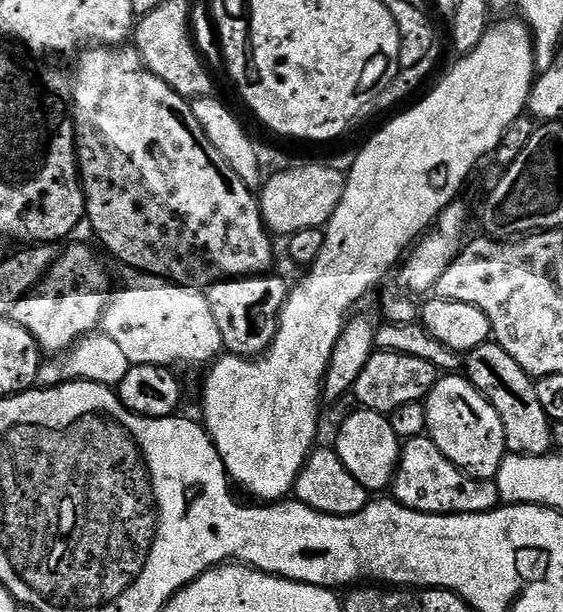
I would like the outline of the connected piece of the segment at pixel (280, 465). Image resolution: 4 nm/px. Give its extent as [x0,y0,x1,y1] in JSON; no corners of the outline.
[201,17,537,501]

